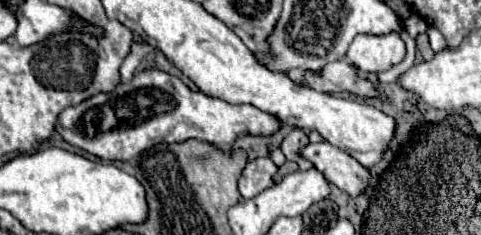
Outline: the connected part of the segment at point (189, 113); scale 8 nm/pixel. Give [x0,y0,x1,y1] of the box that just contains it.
[57,69,281,161]

